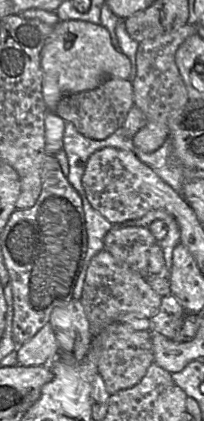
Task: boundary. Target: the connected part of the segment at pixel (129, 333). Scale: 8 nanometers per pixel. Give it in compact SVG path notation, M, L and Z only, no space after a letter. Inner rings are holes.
M125 322L109 323L94 334L88 357L95 364L109 394L130 388L141 380L153 363L150 332L136 330Z

